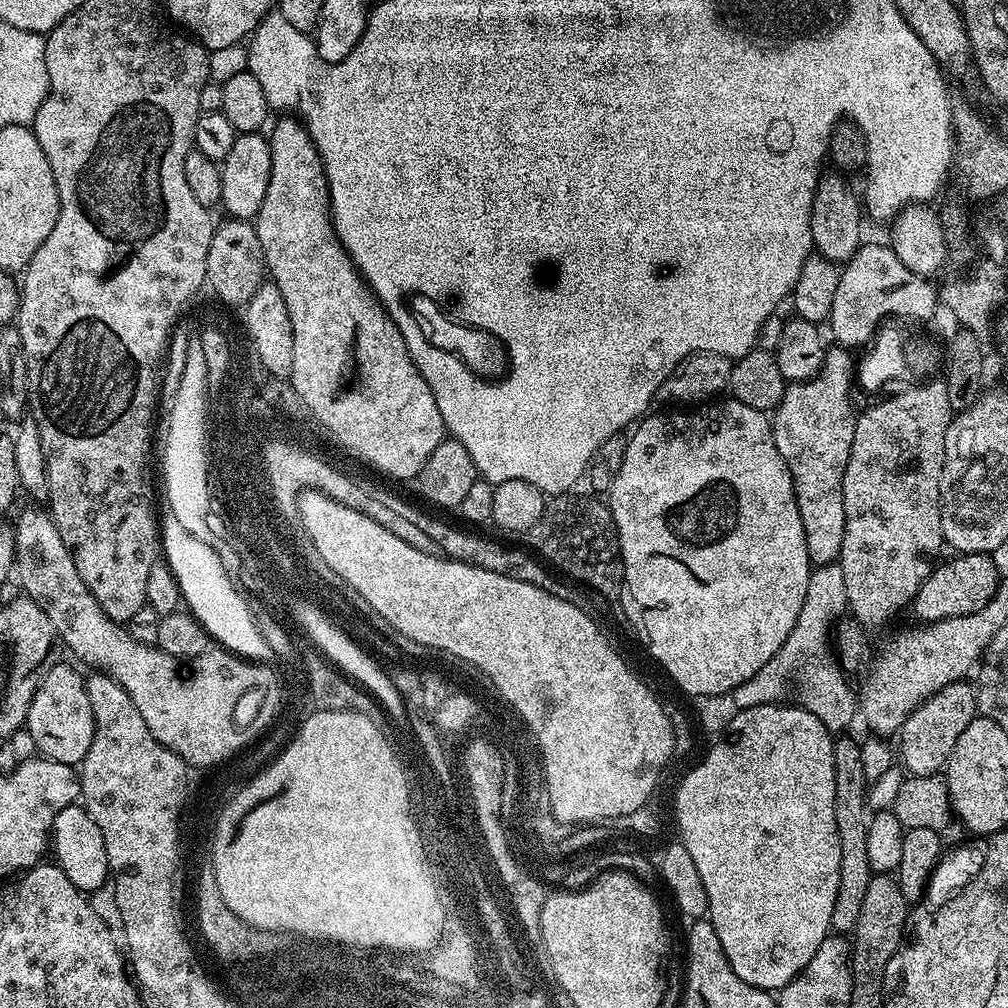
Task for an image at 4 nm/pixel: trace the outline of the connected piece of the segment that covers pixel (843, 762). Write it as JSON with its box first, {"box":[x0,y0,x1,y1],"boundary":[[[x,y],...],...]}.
{"box":[832,734,874,934],"boundary":[[[848,734],[841,735],[834,743],[834,792],[836,794],[834,822],[838,822],[838,842],[842,846],[842,870],[838,874],[838,898],[834,898],[834,914],[832,915],[832,932],[836,934],[848,934],[855,929],[856,923],[858,922],[858,914],[862,914],[862,902],[866,899],[866,890],[870,887],[870,882],[874,875],[870,866],[870,854],[866,850],[866,834],[868,833],[868,821],[870,819],[870,812],[866,805],[868,802],[868,786],[870,781],[866,775],[866,771],[862,768],[862,750],[860,747],[861,741],[859,739],[851,740]]]}

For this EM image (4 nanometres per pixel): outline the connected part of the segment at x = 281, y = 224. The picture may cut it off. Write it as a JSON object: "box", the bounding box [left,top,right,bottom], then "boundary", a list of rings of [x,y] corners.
{"box":[254,118,445,480],"boundary":[[[280,118],[276,125],[271,125],[272,132],[268,136],[268,146],[270,152],[270,186],[266,186],[266,198],[262,202],[260,212],[254,217],[258,242],[262,242],[264,251],[264,267],[271,283],[278,286],[282,294],[282,302],[286,302],[286,314],[290,314],[290,330],[294,334],[294,366],[292,367],[291,383],[294,392],[301,393],[308,404],[316,409],[316,413],[323,417],[324,423],[332,428],[341,440],[346,444],[351,444],[356,451],[363,452],[370,460],[384,469],[387,477],[396,480],[408,480],[419,477],[420,471],[424,469],[424,464],[434,454],[434,450],[445,438],[444,423],[442,414],[438,414],[438,402],[434,402],[434,394],[430,386],[426,386],[426,378],[418,370],[418,366],[410,358],[410,350],[398,330],[398,326],[388,316],[388,311],[380,305],[376,295],[371,288],[364,283],[364,277],[356,271],[356,265],[348,257],[348,252],[340,245],[340,240],[336,237],[336,231],[332,225],[332,210],[328,206],[328,183],[324,174],[324,164],[320,161],[318,150],[310,138],[308,129],[304,127],[299,119]]]}

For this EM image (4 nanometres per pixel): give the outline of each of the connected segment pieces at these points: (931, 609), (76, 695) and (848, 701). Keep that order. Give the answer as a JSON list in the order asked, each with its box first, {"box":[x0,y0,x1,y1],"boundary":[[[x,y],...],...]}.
[{"box":[910,552,1002,622],"boundary":[[[966,552],[953,555],[953,560],[937,563],[931,574],[918,586],[918,594],[910,601],[910,612],[917,616],[917,621],[931,622],[933,620],[944,620],[947,616],[972,616],[980,612],[992,601],[996,593],[996,587],[1000,585],[1002,573],[996,569],[996,564],[987,552]]]},{"box":[26,663,96,766],"boundary":[[[53,663],[28,702],[26,729],[34,738],[37,753],[54,762],[79,766],[90,750],[90,742],[94,742],[96,729],[85,673],[68,664]]]},{"box":[730,563,858,734],"boundary":[[[839,563],[813,567],[810,586],[806,590],[806,602],[802,602],[802,614],[798,614],[798,622],[794,630],[790,630],[790,638],[782,642],[782,650],[778,650],[778,654],[774,654],[774,658],[770,658],[770,662],[766,662],[766,666],[762,666],[762,670],[754,674],[754,678],[742,682],[742,686],[738,686],[730,694],[737,709],[779,704],[791,701],[793,699],[791,696],[796,696],[795,703],[803,706],[810,714],[814,714],[814,718],[821,720],[828,727],[829,732],[840,734],[848,730],[852,719],[857,719],[858,716],[858,696],[853,685],[852,688],[848,685],[849,677],[840,667],[840,661],[830,647],[830,633],[837,621],[845,615],[847,607],[846,578],[842,578]]]}]

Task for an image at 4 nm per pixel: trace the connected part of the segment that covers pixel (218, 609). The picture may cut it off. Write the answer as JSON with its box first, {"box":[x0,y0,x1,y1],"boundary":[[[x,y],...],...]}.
{"box":[162,514,273,662],"boundary":[[[168,514],[165,515],[165,520],[164,517],[162,520],[162,552],[165,557],[176,556],[176,565],[172,568],[176,581],[192,582],[194,600],[204,600],[203,618],[220,618],[232,620],[232,624],[240,624],[238,638],[218,638],[215,643],[219,647],[253,662],[268,662],[273,659],[270,645],[266,643],[266,638],[262,638],[260,628],[256,625],[254,612],[248,609],[247,602],[240,597],[241,589],[234,583],[233,577],[220,561],[220,555],[213,545],[191,536],[172,515]]]}

